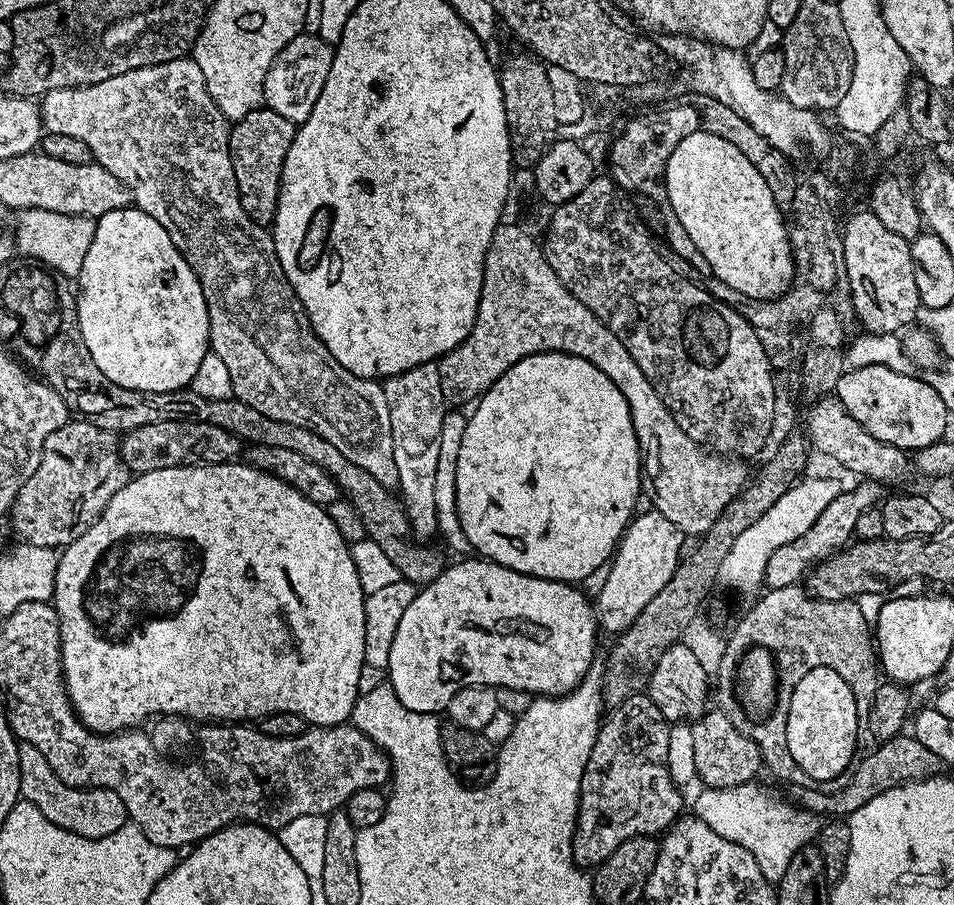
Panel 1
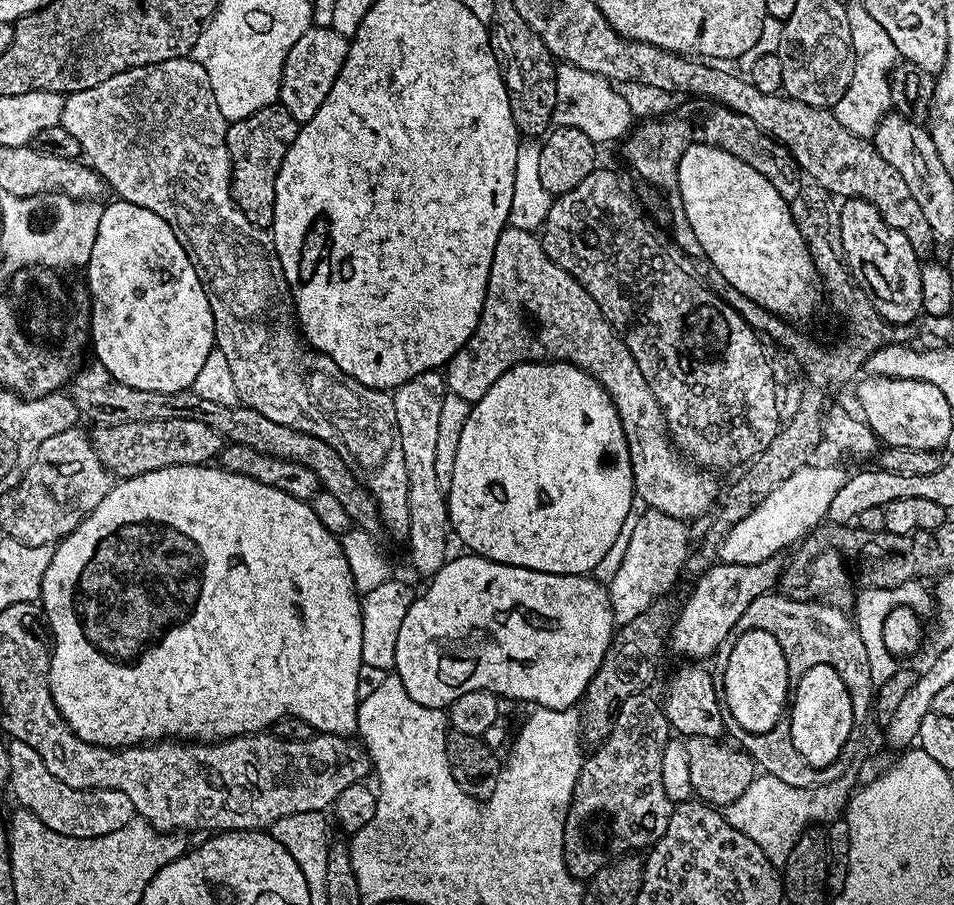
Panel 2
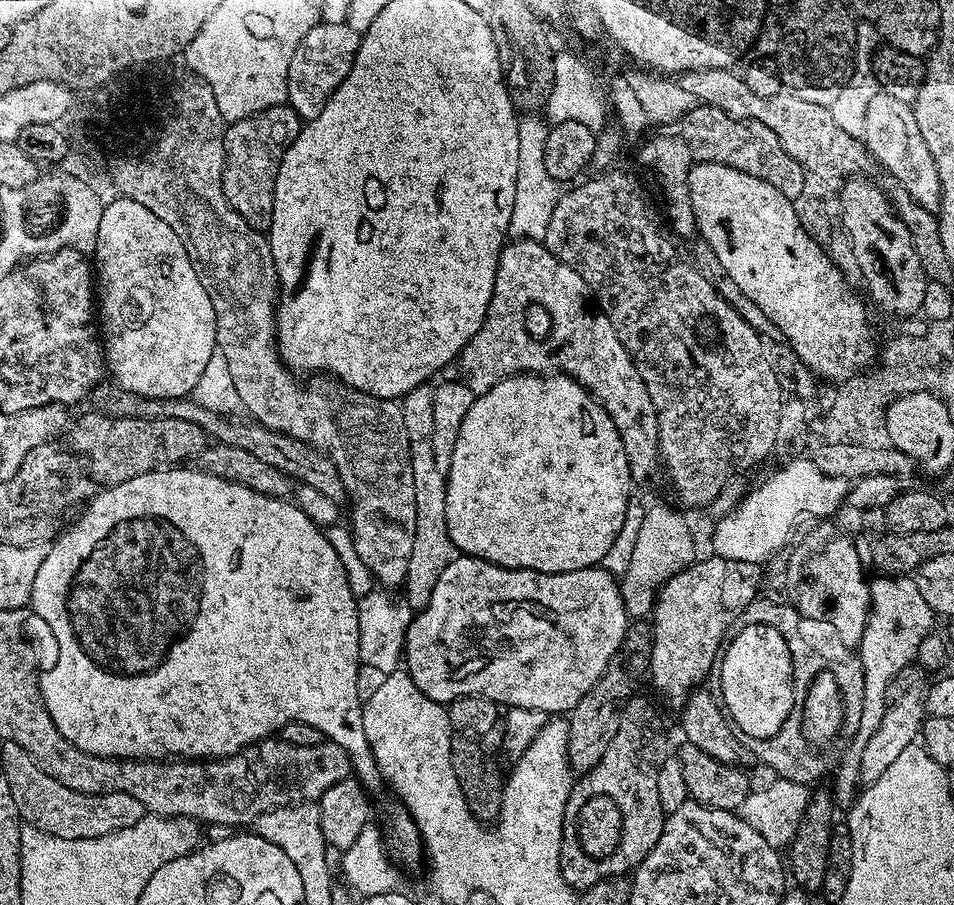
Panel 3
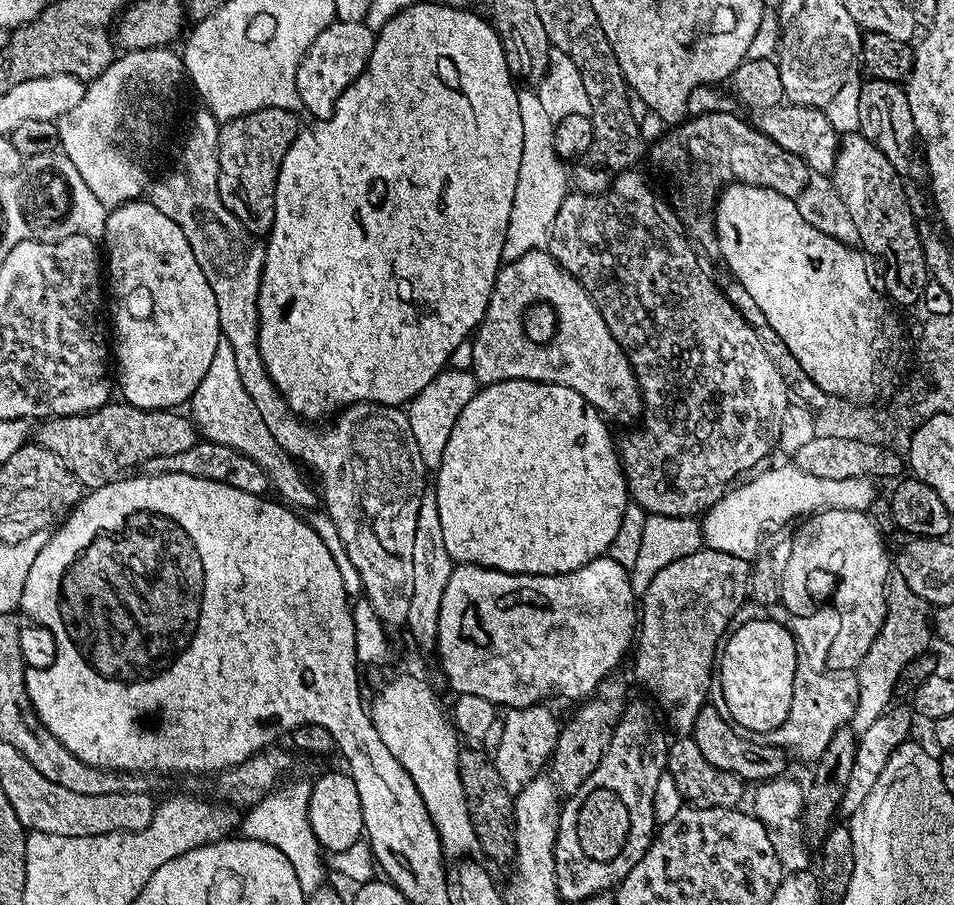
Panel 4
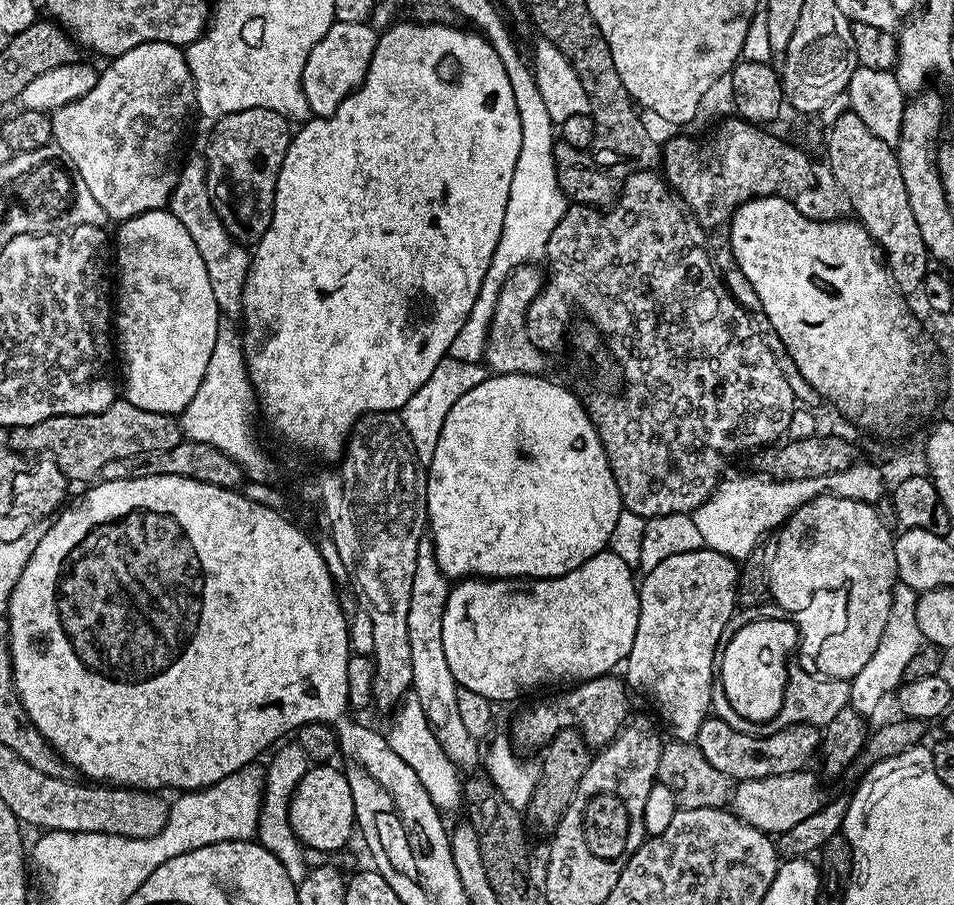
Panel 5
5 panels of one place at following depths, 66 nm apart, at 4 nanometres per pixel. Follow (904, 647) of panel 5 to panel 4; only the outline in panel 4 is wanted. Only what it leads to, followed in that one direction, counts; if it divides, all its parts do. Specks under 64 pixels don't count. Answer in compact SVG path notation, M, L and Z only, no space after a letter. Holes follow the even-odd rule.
M889 579L887 594L888 609L882 622L882 630L878 638L874 638L874 646L870 646L866 658L862 658L860 667L854 672L858 680L858 702L850 727L857 734L865 732L877 718L882 718L882 714L888 711L906 662L925 655L927 648L924 647L927 646L928 639L933 639L934 636L930 627L929 609L924 600L918 598L918 594L910 590L910 586L906 586L904 580Z

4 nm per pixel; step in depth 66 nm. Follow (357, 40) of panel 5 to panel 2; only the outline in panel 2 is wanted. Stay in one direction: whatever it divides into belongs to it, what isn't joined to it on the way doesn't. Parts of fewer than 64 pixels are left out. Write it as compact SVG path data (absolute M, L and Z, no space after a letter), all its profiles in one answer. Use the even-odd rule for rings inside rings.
M310 27L302 38L298 38L298 42L294 42L282 70L279 103L297 122L309 120L318 114L318 106L326 102L326 94L330 94L330 86L334 86L346 62L348 46L349 41L339 36L332 27Z

